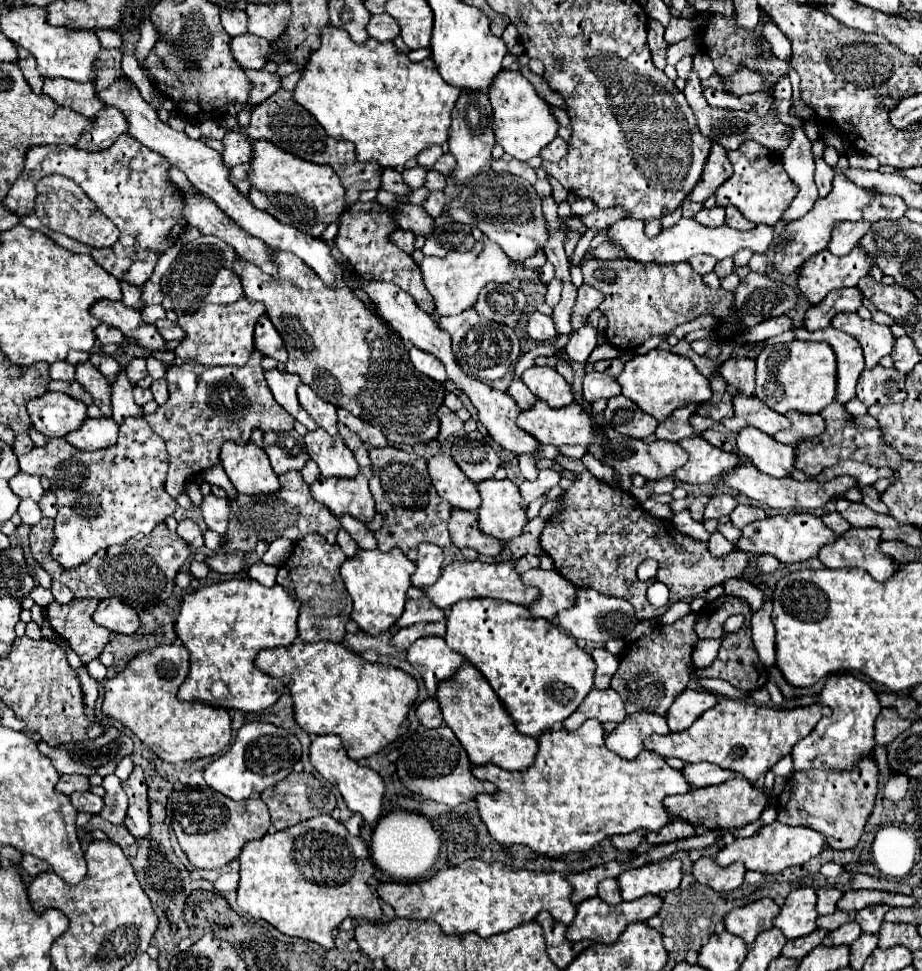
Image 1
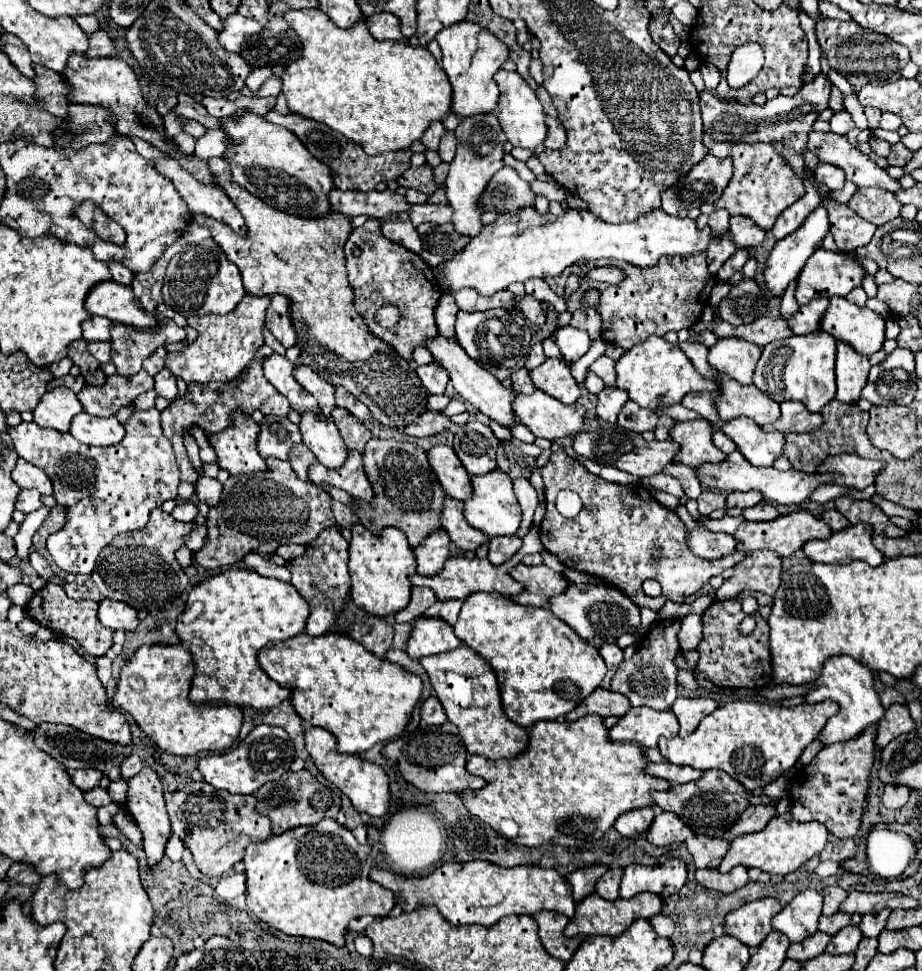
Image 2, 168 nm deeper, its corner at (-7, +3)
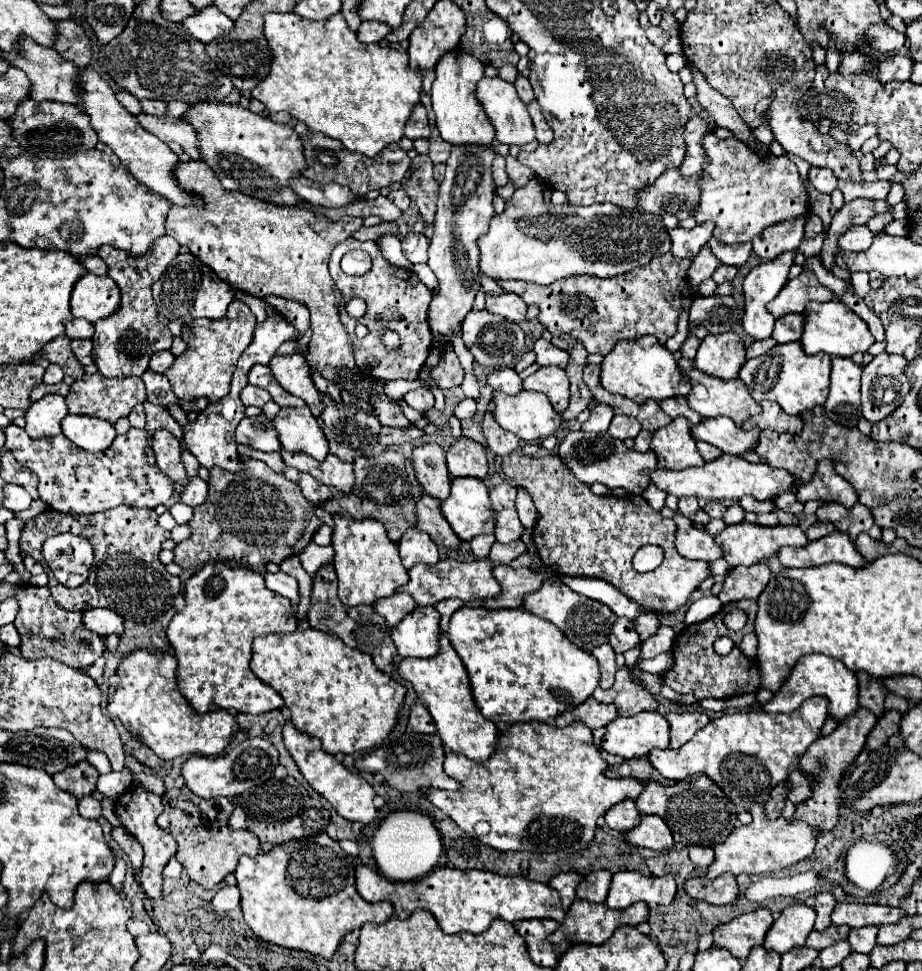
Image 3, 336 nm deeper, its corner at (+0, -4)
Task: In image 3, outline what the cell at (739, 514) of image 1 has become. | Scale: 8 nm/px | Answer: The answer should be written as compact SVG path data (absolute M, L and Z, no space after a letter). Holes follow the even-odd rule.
M774 512L768 514L746 514L744 518L750 524L758 524L758 526L778 526L778 516Z

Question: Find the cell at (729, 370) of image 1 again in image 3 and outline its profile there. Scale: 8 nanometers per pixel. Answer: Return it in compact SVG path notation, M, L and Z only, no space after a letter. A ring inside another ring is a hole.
M710 334L702 340L698 354L694 358L694 368L716 378L736 378L738 370L746 360L746 348L738 334Z

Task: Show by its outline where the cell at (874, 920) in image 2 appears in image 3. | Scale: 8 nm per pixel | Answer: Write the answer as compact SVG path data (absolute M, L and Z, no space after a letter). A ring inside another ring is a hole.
M864 926L864 928L854 928L854 930L850 930L848 942L850 942L852 952L870 954L870 950L872 950L874 944L876 944L876 932L878 932L876 926Z

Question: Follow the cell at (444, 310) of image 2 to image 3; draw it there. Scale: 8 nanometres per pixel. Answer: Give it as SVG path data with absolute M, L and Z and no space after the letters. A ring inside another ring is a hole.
M444 346L442 350L442 364L434 370L430 370L430 380L442 388L442 390L448 390L448 388L456 388L462 384L464 380L464 368L460 366L458 362L458 356L454 354L452 346Z

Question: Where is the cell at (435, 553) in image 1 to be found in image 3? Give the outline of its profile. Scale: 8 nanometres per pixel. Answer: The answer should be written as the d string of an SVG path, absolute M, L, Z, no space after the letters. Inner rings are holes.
M408 528L398 542L398 548L400 548L400 558L404 568L414 566L418 562L422 564L438 562L436 544L432 542L432 538L428 538L428 534L424 534L418 528Z

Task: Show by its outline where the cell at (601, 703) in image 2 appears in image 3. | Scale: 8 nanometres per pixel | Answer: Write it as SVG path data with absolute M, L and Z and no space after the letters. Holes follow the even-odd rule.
M588 698L580 706L572 708L570 712L566 712L566 716L570 716L572 720L584 722L590 730L596 730L596 728L608 726L618 714L616 714L616 706L600 704L594 698Z

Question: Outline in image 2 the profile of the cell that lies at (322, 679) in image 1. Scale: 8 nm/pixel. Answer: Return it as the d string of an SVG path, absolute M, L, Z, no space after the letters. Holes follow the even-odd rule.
M301 633L293 639L271 643L257 655L261 669L291 691L291 703L307 725L323 727L337 737L337 751L359 755L375 743L397 739L411 721L413 707L421 697L421 677L397 663L381 659L347 635L325 633L311 637Z

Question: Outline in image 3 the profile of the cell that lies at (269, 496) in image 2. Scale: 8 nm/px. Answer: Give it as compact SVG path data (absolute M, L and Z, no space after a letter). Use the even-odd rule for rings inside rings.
M244 458L242 462L244 470L240 470L240 474L228 474L216 466L210 470L208 498L204 504L194 508L194 516L188 522L192 534L174 548L174 562L184 570L200 570L208 562L234 562L238 566L260 572L260 568L264 568L268 562L280 564L288 556L300 554L312 542L314 532L320 528L320 520L314 514L312 502L304 498L296 482L274 472L260 460Z

